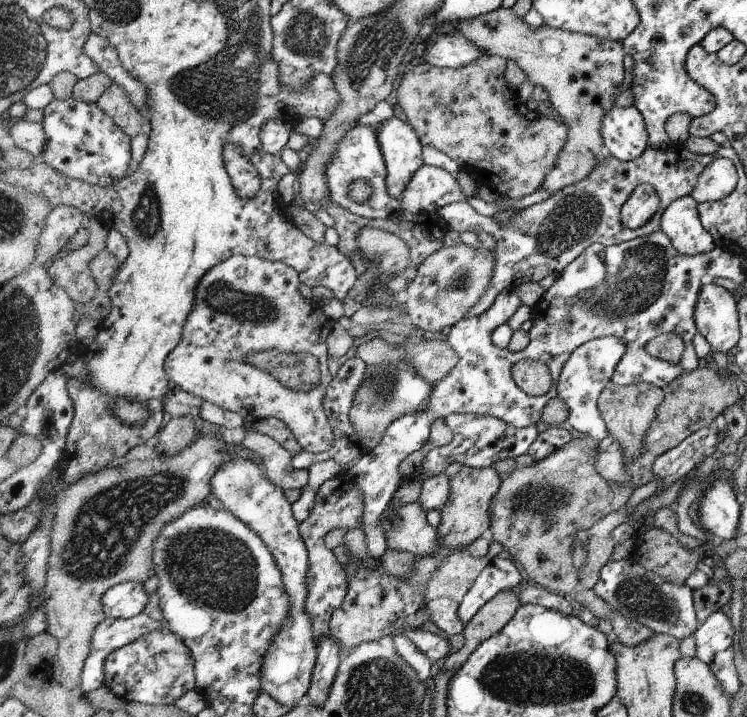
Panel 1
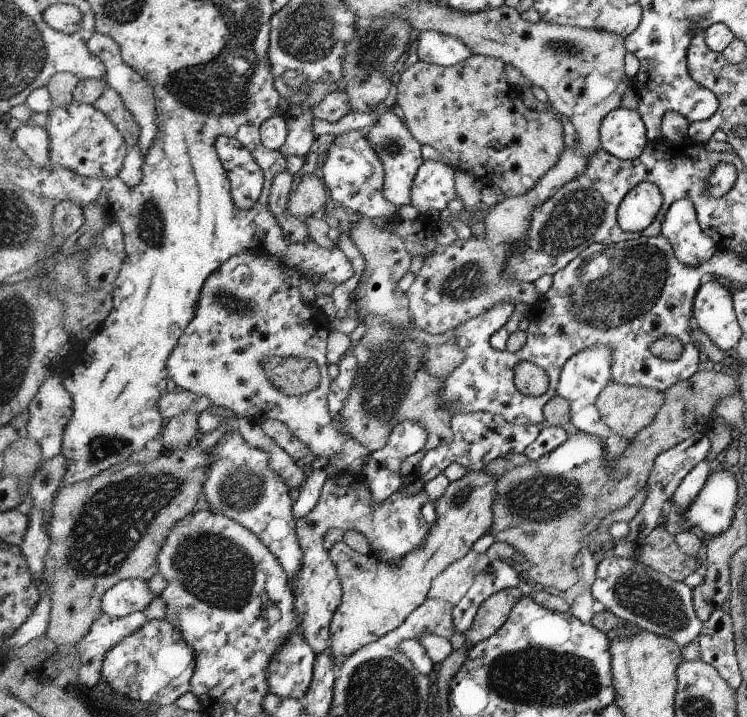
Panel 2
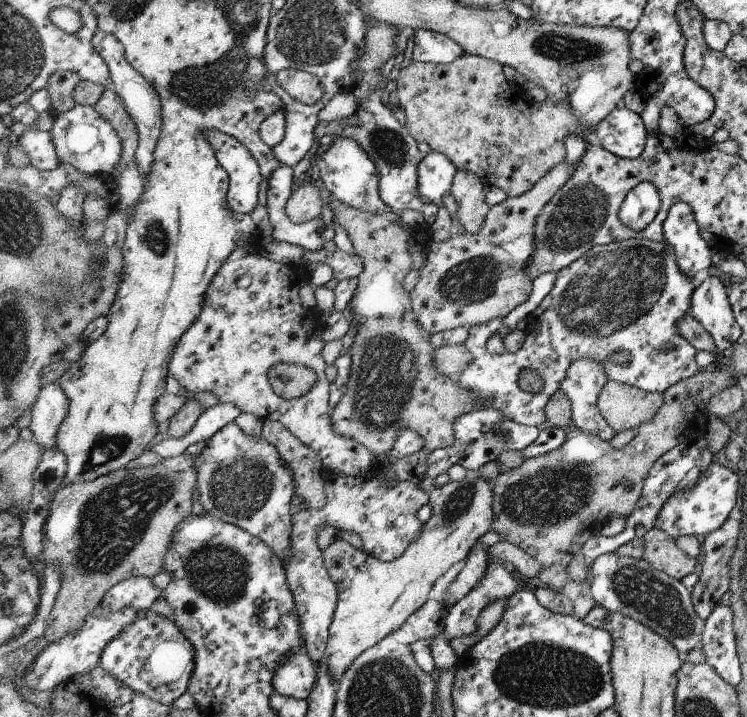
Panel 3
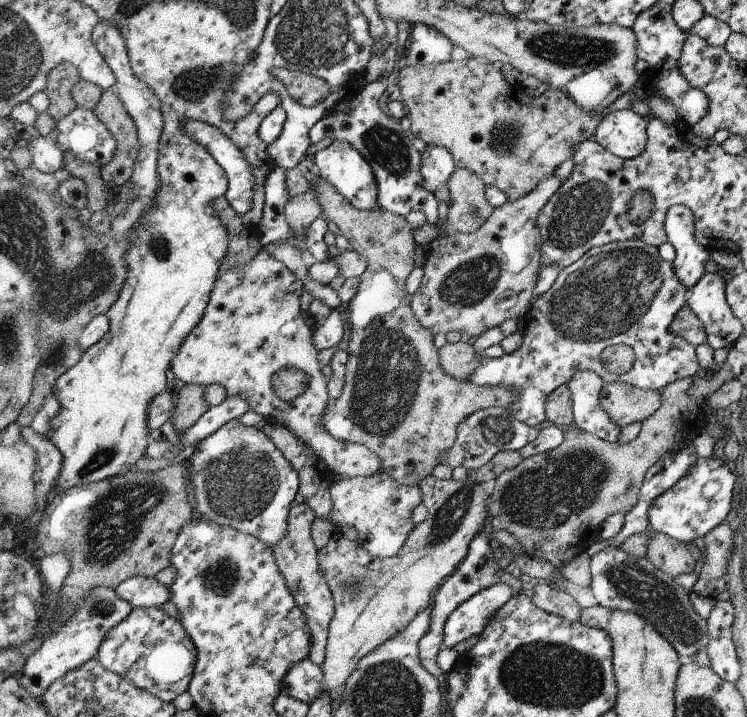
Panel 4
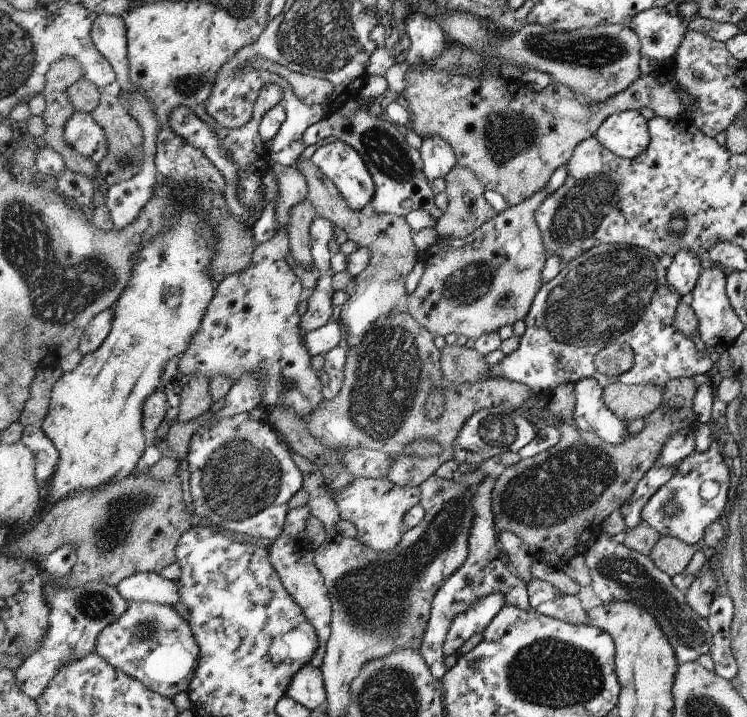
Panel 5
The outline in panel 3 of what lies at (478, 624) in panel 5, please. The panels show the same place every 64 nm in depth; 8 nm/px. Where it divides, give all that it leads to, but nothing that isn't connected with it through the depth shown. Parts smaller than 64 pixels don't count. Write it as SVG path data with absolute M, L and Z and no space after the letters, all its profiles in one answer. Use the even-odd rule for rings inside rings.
M490 562L481 582L448 610L440 636L450 642L474 635L478 630L478 616L482 609L493 600L512 596L518 586L516 579L516 572L508 572L502 565Z

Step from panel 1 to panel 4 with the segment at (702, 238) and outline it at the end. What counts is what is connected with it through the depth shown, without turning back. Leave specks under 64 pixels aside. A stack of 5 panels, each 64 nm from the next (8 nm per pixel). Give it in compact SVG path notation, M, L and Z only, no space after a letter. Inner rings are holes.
M676 205L667 214L667 241L676 251L674 266L676 278L690 291L706 274L706 266L711 260L710 251L696 240L692 210L688 206Z

